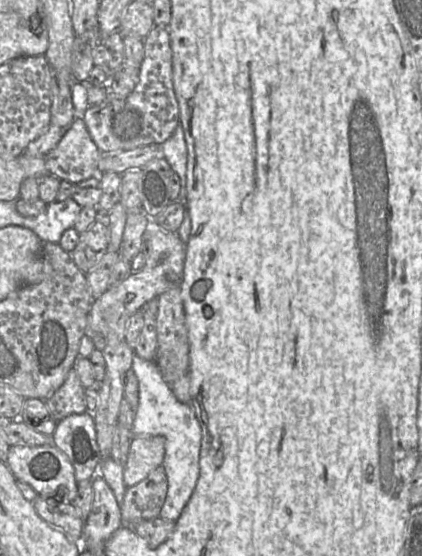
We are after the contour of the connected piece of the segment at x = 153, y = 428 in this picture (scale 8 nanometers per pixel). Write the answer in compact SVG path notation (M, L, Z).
M134 353L132 372L139 381L139 400L134 410L132 436L163 436L165 438L165 455L162 466L167 476L167 495L159 517L176 522L189 502L199 478L202 430L191 404L182 403L175 397L168 384L163 380L155 361L145 360Z

